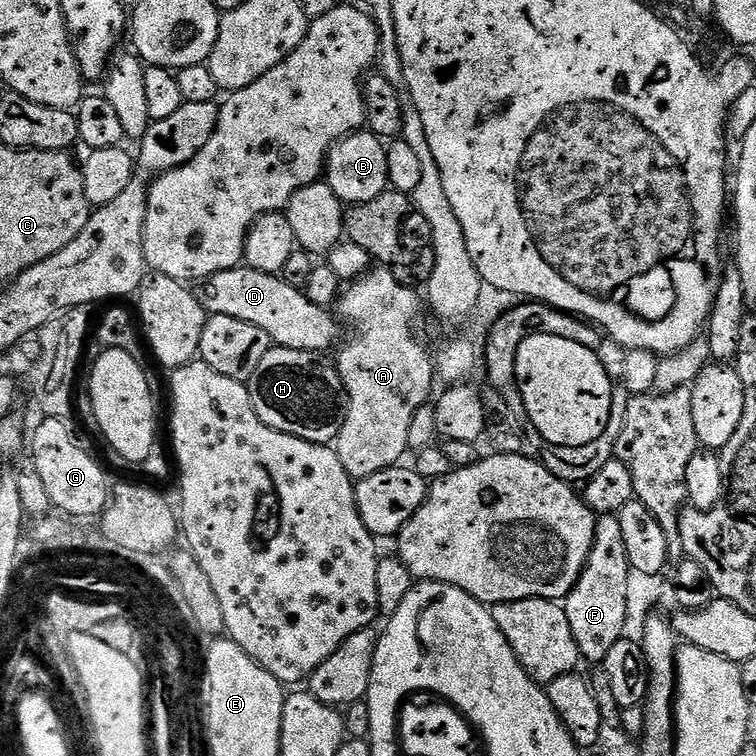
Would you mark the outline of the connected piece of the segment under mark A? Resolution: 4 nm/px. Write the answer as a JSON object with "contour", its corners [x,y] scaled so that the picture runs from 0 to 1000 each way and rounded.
{"contour":[[[497,352],[483,360],[475,370],[464,372],[443,398],[443,417],[454,425],[458,434],[460,427],[466,446],[448,456],[450,467],[442,471],[444,488],[460,522],[458,558],[443,579],[442,591],[452,616],[458,616],[467,636],[483,635],[489,627],[522,619],[533,610],[529,607],[534,598],[541,597],[542,553],[553,548],[557,537],[567,533],[571,503],[574,508],[574,471],[570,464],[566,467],[565,458],[550,446],[556,402],[558,407],[557,388],[554,392],[550,386],[554,385],[536,376],[516,354]]]}

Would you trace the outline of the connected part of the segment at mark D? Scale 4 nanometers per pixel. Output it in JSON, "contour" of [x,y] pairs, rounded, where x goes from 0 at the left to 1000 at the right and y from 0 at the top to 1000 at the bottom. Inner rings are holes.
{"contour":[[[327,352],[306,354],[294,357],[294,362],[283,362],[276,370],[263,372],[258,388],[262,399],[275,411],[276,418],[299,415],[299,421],[320,421],[320,426],[331,426],[333,430],[352,437],[352,442],[357,442],[361,456],[368,460],[429,468],[433,467],[431,463],[439,454],[443,456],[451,448],[451,430],[447,427],[446,419],[435,409],[410,399],[410,394],[403,392],[398,382],[378,378],[378,373],[370,369],[369,364],[347,362]]]}

